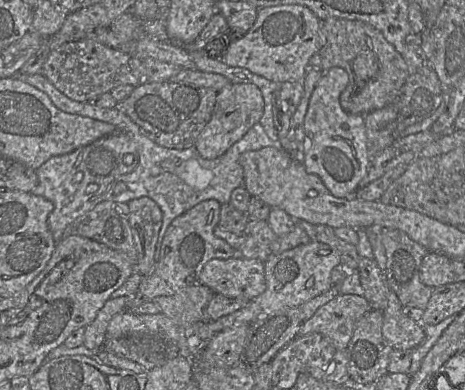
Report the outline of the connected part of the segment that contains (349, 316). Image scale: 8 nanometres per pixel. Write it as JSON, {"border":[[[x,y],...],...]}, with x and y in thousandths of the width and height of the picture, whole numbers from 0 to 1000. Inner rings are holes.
{"border":[[[725,756],[690,785],[643,844],[641,862],[686,854],[703,864],[723,900],[742,897],[766,828],[800,790],[783,759]]]}

